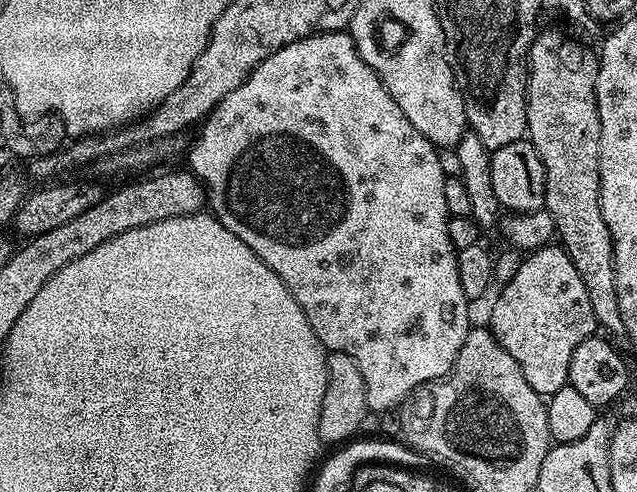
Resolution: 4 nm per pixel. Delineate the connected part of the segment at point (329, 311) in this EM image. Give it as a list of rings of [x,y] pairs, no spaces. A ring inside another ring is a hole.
[[[348,31],[321,32],[275,50],[271,58],[262,62],[245,79],[243,86],[231,90],[231,94],[227,94],[227,98],[215,106],[213,112],[205,117],[199,131],[201,136],[195,137],[189,148],[187,168],[204,184],[212,215],[227,230],[231,230],[235,238],[247,242],[247,246],[251,246],[253,253],[268,268],[275,270],[287,290],[291,290],[295,302],[299,302],[303,314],[307,314],[307,322],[311,322],[311,330],[315,330],[324,348],[330,353],[347,354],[358,364],[366,386],[366,406],[370,413],[388,413],[404,404],[405,399],[422,384],[431,384],[448,376],[471,327],[471,304],[465,299],[463,285],[459,282],[457,249],[449,237],[451,217],[447,210],[447,198],[443,198],[447,177],[443,166],[439,166],[438,149],[423,138],[423,134],[419,134],[411,122],[407,122],[407,114],[395,106],[395,98],[391,98],[375,70],[371,70],[369,63],[359,54]]]

